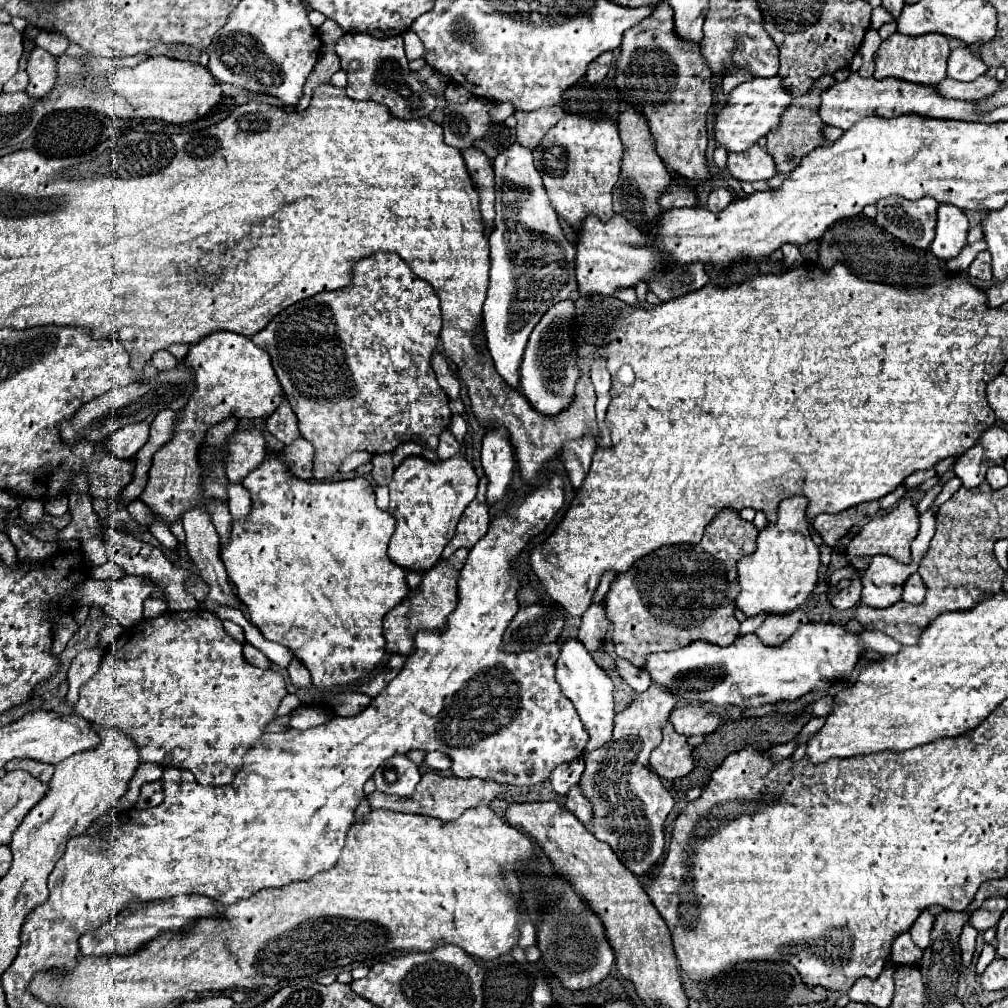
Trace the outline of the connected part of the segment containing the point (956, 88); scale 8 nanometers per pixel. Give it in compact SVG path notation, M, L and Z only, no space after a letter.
M981 74L981 78L975 78L973 82L953 82L951 78L945 78L937 84L939 94L947 98L959 98L959 100L979 100L993 96L995 90L1001 86L1001 82L989 74Z

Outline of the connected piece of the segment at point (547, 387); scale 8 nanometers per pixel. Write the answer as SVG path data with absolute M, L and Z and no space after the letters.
M571 294L565 302L559 302L559 306L553 306L545 312L545 316L539 320L535 330L529 336L525 356L521 362L521 390L527 396L527 400L533 404L535 410L539 410L545 416L559 414L565 406L569 406L575 382L579 378L577 370L577 358L571 344L571 318L573 318L573 302L577 300L577 294Z

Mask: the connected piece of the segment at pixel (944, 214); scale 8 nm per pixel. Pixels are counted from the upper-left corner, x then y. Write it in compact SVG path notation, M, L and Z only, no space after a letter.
M939 204L937 210L937 234L931 242L931 252L941 258L949 260L961 252L967 238L967 216L951 204Z

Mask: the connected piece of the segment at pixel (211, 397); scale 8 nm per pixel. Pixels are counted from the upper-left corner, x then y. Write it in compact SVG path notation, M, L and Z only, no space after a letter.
M213 332L191 344L185 366L193 370L193 392L183 410L177 412L177 422L173 426L173 436L153 454L153 466L149 470L149 482L141 494L141 500L157 512L167 524L179 520L189 506L203 502L201 496L201 476L197 466L197 446L203 440L203 430L211 428L219 420L229 416L241 418L265 418L283 398L281 386L275 378L269 356L257 348L251 338L233 332Z

